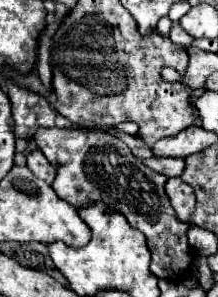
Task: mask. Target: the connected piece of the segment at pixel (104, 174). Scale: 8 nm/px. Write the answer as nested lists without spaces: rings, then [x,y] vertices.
[[[51,128],[35,134],[39,150],[57,168],[53,182],[55,194],[77,210],[103,202],[107,208],[121,212],[133,228],[145,234],[153,256],[153,274],[163,280],[183,280],[183,272],[191,270],[193,266],[193,254],[189,254],[187,242],[189,224],[181,222],[175,216],[175,210],[169,206],[169,198],[165,194],[167,178],[137,160],[131,150],[127,150],[127,144],[123,144],[119,138],[107,132],[91,132],[91,136],[91,146],[85,146],[87,130],[83,128]]]

